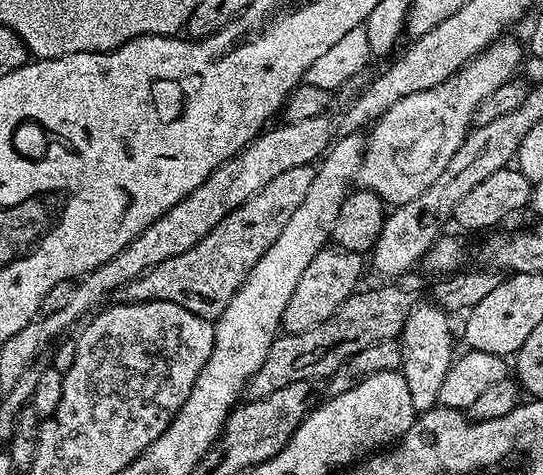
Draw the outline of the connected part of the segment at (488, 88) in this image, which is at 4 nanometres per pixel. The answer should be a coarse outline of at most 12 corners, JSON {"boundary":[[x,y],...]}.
{"boundary":[[505,38],[373,124],[358,183],[422,197],[516,75]]}

